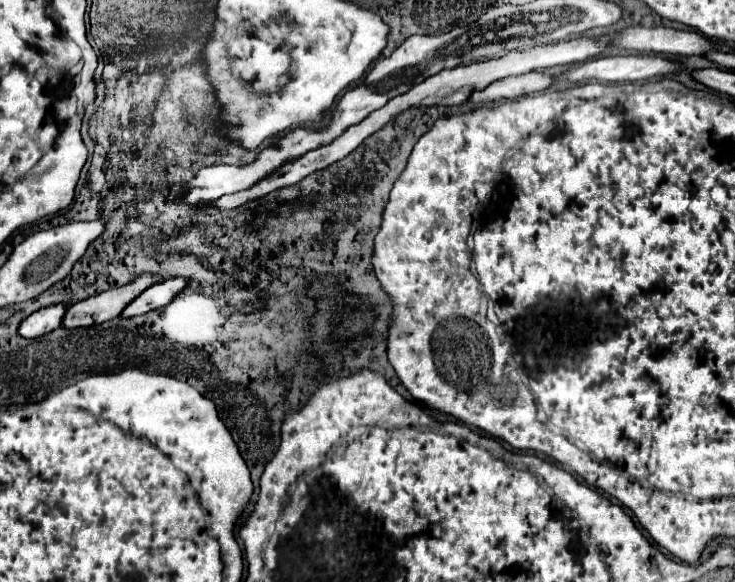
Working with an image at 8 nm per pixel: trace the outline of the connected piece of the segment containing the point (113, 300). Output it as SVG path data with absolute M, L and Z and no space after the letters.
M143 274L135 282L129 282L129 284L121 286L121 288L107 290L107 292L101 292L101 294L95 294L95 296L89 296L89 298L73 304L65 312L65 316L61 320L61 326L69 330L69 328L93 326L93 324L101 324L101 322L107 322L111 318L117 318L121 314L121 310L137 294L141 294L145 288L149 288L155 282L161 282L161 278L159 276Z

